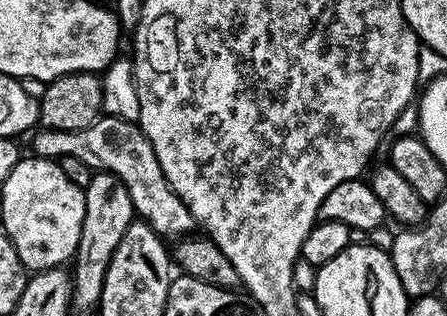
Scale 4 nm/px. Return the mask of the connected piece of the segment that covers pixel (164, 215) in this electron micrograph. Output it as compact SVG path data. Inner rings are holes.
M103 115L84 130L69 132L42 128L35 131L33 136L33 155L43 160L61 162L65 156L71 156L87 164L91 170L114 174L127 187L135 213L150 224L159 236L182 238L195 231L196 225L188 206L171 190L168 178L164 178L164 170L160 170L160 162L156 162L156 154L148 138L135 121Z

